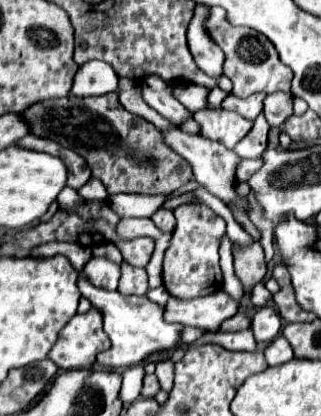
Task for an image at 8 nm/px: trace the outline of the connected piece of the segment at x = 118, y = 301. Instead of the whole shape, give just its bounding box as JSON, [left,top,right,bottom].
[79,276,183,370]

